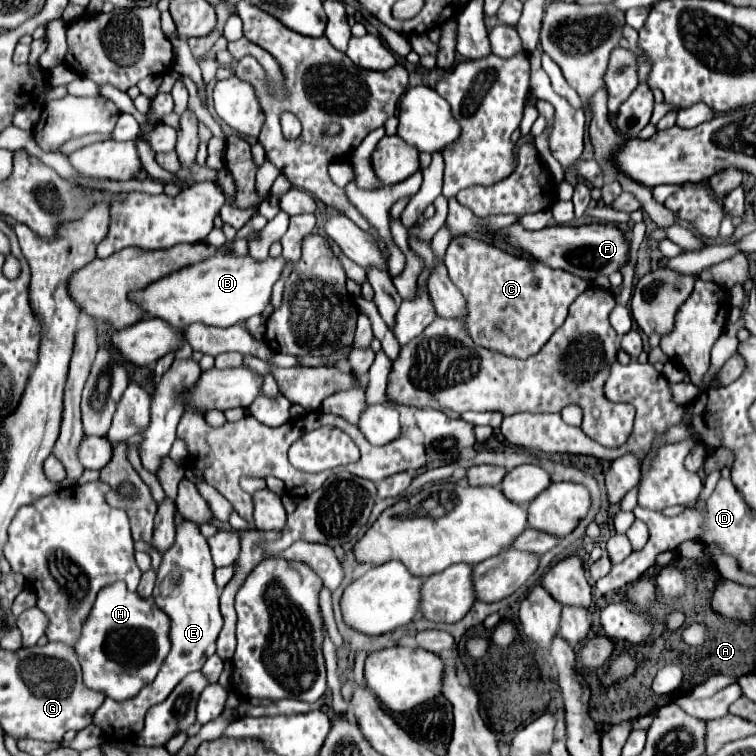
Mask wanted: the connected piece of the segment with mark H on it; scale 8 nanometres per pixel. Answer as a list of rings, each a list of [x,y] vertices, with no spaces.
[[[114,583],[114,585],[104,587],[98,593],[96,603],[94,603],[88,619],[84,621],[82,635],[76,641],[74,649],[80,657],[80,665],[86,675],[86,685],[90,689],[102,691],[106,697],[110,697],[114,701],[128,701],[136,693],[140,693],[142,687],[152,683],[156,673],[160,671],[160,667],[170,651],[170,619],[164,611],[160,611],[156,607],[152,597],[144,599],[138,593],[128,591],[126,583]]]

